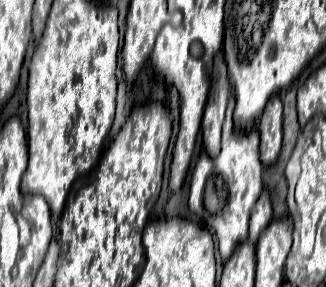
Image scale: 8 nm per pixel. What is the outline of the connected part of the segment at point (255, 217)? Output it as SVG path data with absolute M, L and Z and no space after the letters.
M264 188L264 192L260 194L260 200L254 204L254 208L252 208L252 216L250 216L250 236L248 236L248 238L250 238L252 242L258 240L260 232L268 226L270 218L272 218L270 194L268 194L268 190Z

